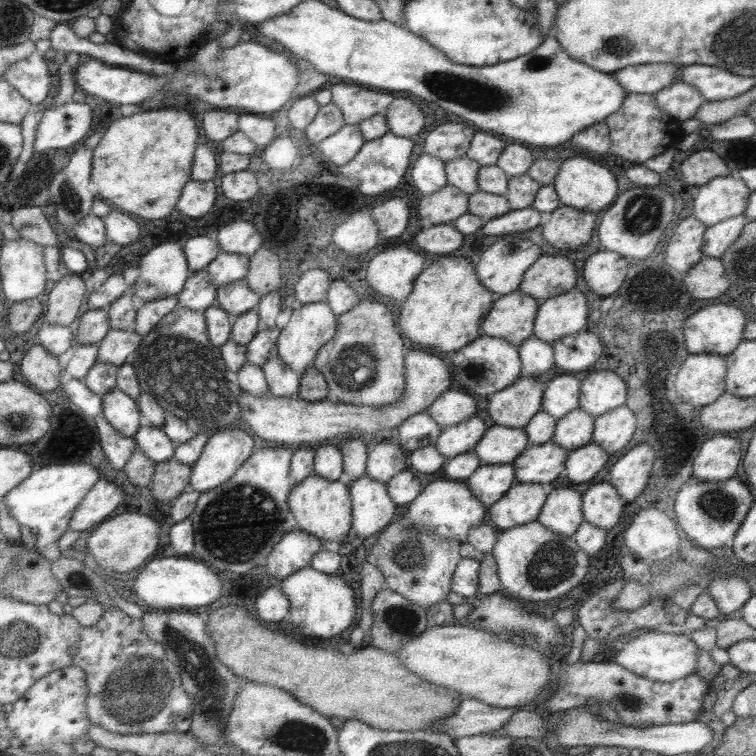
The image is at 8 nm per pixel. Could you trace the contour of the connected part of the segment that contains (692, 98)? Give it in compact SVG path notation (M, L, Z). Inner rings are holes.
M678 81L661 88L653 95L656 107L680 122L694 118L696 109L707 102L691 84Z

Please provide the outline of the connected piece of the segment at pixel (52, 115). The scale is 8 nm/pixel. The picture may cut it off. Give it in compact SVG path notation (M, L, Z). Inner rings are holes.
M70 102L48 108L36 126L34 152L44 152L48 148L68 148L76 142L84 142L94 126L92 110L86 104Z

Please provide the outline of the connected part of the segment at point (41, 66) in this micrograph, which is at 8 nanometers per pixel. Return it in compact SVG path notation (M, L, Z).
M39 52L19 60L3 74L5 79L31 104L40 104L50 92L52 75Z

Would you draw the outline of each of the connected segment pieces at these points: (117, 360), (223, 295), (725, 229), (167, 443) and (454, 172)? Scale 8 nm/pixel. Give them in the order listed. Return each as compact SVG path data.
M110 329L99 342L97 360L120 366L127 362L128 356L135 354L142 335L134 331Z
M236 280L217 288L217 304L227 313L241 315L247 310L256 309L261 294L251 289L244 280Z
M739 214L722 220L714 226L707 227L702 245L704 255L722 258L724 251L740 236L742 229L749 220L750 218L744 217L744 214Z
M143 423L132 437L138 449L144 451L144 454L155 463L170 460L175 456L176 446L161 428Z
M464 155L454 160L445 162L445 171L448 185L462 190L464 194L470 196L474 192L479 192L478 171L481 164L472 160L468 155Z

